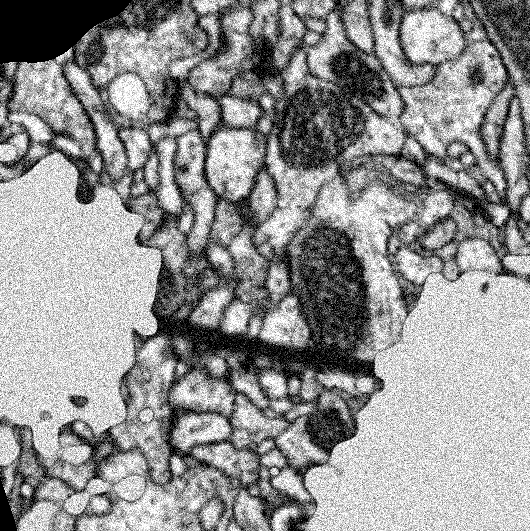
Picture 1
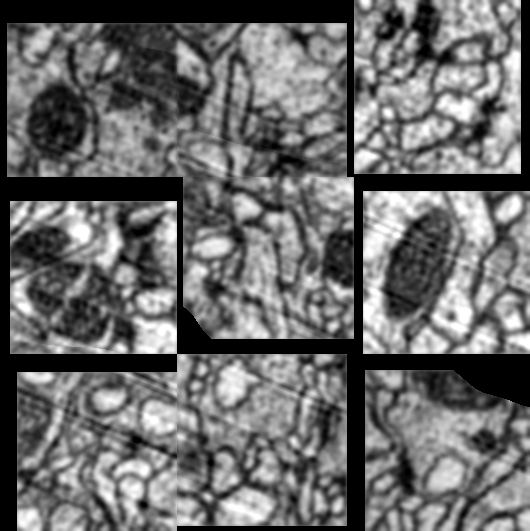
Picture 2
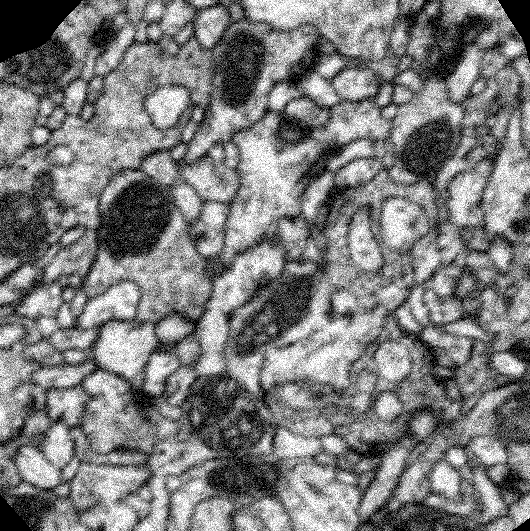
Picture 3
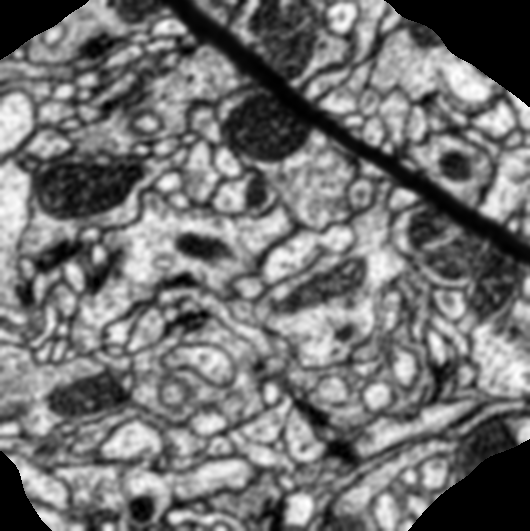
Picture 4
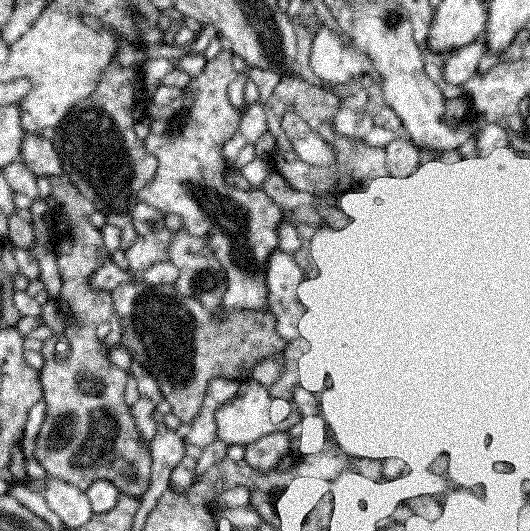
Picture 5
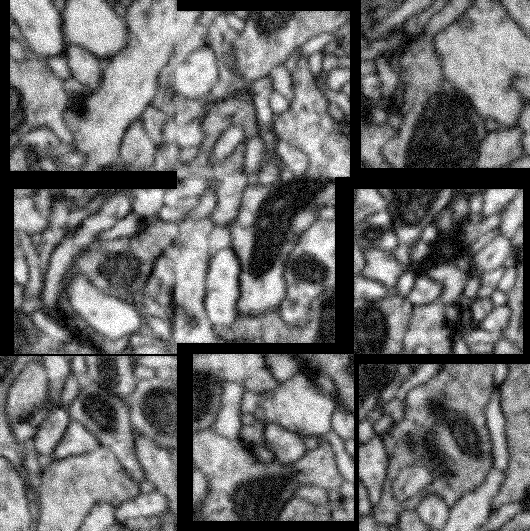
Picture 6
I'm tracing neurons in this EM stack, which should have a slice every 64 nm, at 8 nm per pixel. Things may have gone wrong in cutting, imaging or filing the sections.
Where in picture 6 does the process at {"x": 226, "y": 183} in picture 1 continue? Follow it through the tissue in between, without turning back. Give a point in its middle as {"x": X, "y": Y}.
{"x": 298, "y": 406}

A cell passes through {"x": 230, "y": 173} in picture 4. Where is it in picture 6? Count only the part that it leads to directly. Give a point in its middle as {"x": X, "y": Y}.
{"x": 370, "y": 290}

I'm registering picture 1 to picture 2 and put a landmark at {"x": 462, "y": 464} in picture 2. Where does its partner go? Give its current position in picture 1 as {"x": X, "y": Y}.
{"x": 113, "y": 78}

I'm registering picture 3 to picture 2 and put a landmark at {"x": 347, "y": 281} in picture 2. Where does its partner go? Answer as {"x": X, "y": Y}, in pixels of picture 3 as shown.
{"x": 437, "y": 131}

